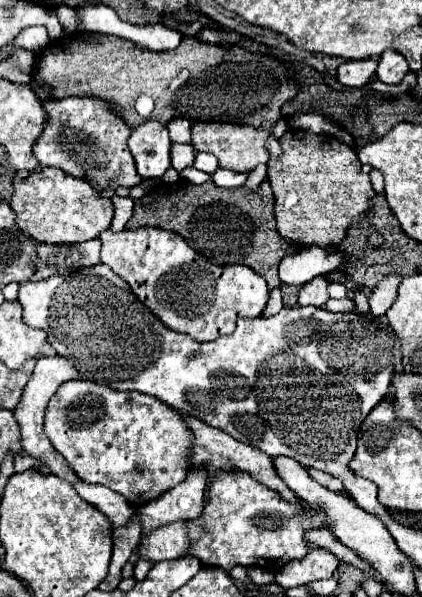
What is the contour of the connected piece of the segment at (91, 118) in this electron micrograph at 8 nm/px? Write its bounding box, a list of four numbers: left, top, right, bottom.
[33,97,141,189]

